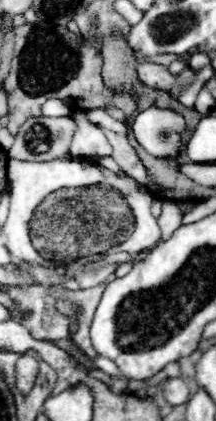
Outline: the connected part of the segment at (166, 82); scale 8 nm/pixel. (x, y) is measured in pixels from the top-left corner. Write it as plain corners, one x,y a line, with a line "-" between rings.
151,61
139,63
137,73
139,73
139,81
145,83
147,87
169,91
173,95
179,95
195,79
195,71
189,67
183,73
179,73
179,77
173,77
163,65
151,63

